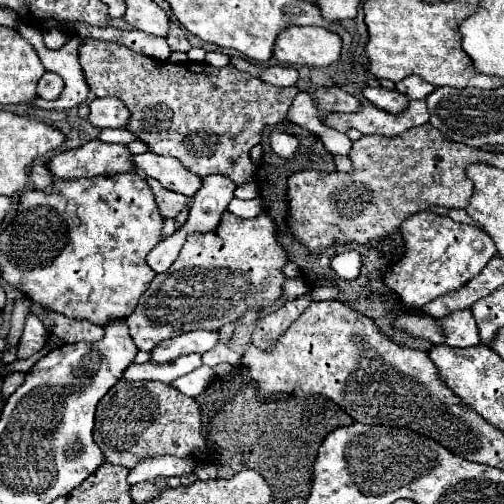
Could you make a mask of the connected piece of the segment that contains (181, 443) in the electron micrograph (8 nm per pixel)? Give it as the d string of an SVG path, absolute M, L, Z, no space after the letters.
M118 381L98 403L94 421L94 441L102 449L106 461L134 469L140 461L174 455L190 459L196 451L206 449L202 437L202 421L198 403L180 393L170 383L142 381L122 383Z

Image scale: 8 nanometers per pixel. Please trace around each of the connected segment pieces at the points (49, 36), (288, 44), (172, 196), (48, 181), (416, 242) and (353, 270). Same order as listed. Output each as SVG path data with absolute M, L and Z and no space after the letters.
M48 29L44 31L44 43L48 49L60 49L68 41L68 35L60 29Z
M290 27L278 35L274 57L286 65L328 67L338 61L340 49L340 35L324 27Z
M146 177L146 183L152 187L152 191L154 191L156 199L158 199L158 207L160 207L164 217L176 217L184 209L184 205L186 205L186 197L184 195L168 191L156 179L150 179L150 177Z
M34 165L34 167L32 167L32 175L30 175L30 179L32 179L34 187L42 191L42 189L50 187L50 185L56 181L56 175L54 175L46 165Z
M418 211L410 215L402 227L406 255L386 273L386 283L400 295L400 299L414 309L424 307L428 301L460 287L476 277L486 263L496 255L494 241L480 227L462 225L448 215L436 215L432 211Z
M346 251L346 253L340 253L332 259L332 269L346 281L358 279L360 269L362 269L362 259L356 251Z

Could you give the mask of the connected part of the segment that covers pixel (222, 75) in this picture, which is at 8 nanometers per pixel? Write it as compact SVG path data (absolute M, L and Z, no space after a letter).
M84 39L80 45L80 63L84 69L84 77L96 97L118 97L130 109L130 127L134 135L138 135L150 151L156 155L170 155L180 159L190 171L200 177L206 175L226 175L236 185L254 181L256 165L250 161L250 149L260 143L262 131L266 125L276 125L286 119L288 109L298 93L298 87L274 87L266 81L252 77L250 73L236 71L232 65L212 67L208 63L166 63L146 55L140 55L126 45L116 41L100 41L100 39Z

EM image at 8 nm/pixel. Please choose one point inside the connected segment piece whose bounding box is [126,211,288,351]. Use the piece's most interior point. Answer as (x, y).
(217, 277)

